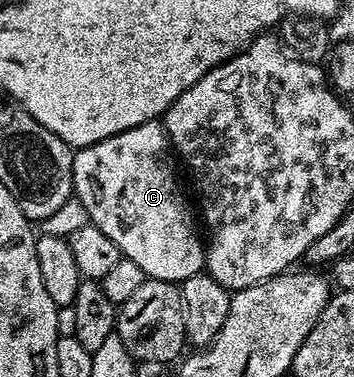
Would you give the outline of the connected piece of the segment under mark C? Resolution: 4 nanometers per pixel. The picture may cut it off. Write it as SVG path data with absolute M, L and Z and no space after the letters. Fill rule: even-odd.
M162 122L142 123L105 141L78 148L74 156L74 198L79 198L89 222L101 229L101 233L105 233L105 237L109 237L113 245L117 245L122 258L141 265L146 278L164 279L176 285L204 270L205 243L200 232L199 235L195 232L196 216L195 219L191 216L191 211L187 208L187 199L175 180L175 171L171 168L173 151Z

